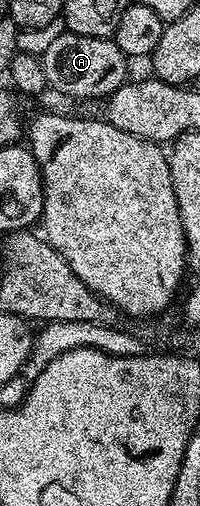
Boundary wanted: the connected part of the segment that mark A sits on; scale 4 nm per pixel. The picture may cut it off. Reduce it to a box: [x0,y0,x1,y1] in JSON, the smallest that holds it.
[41,33,128,98]

